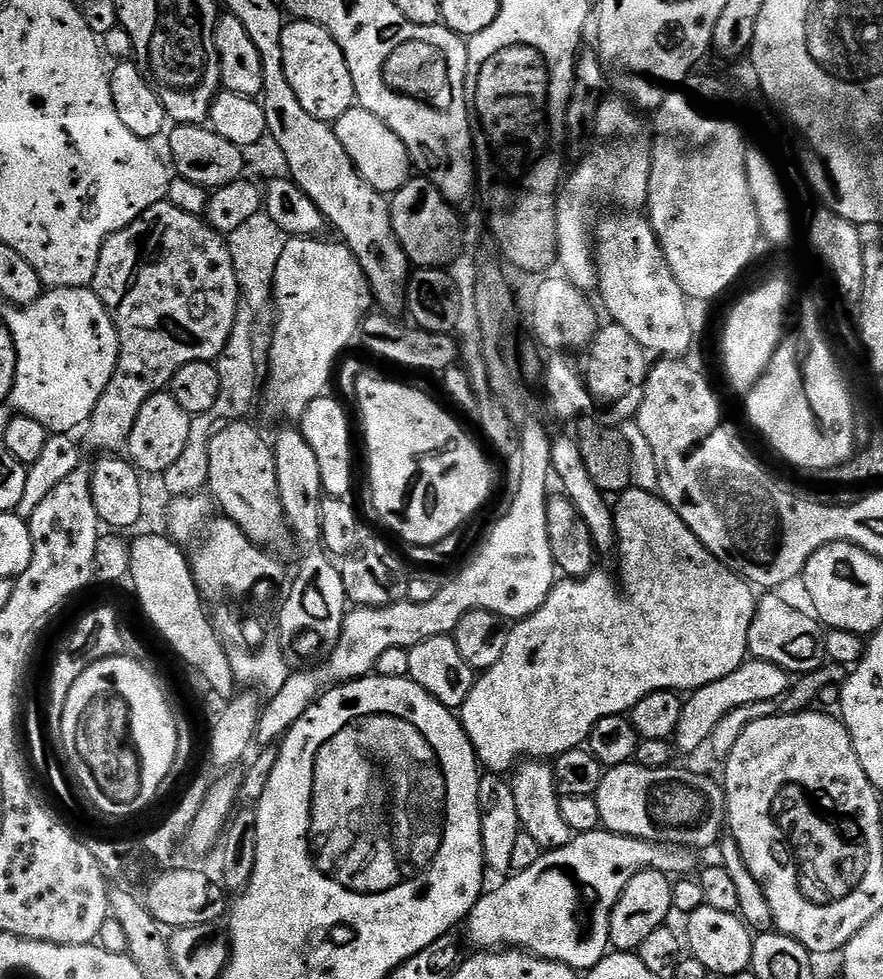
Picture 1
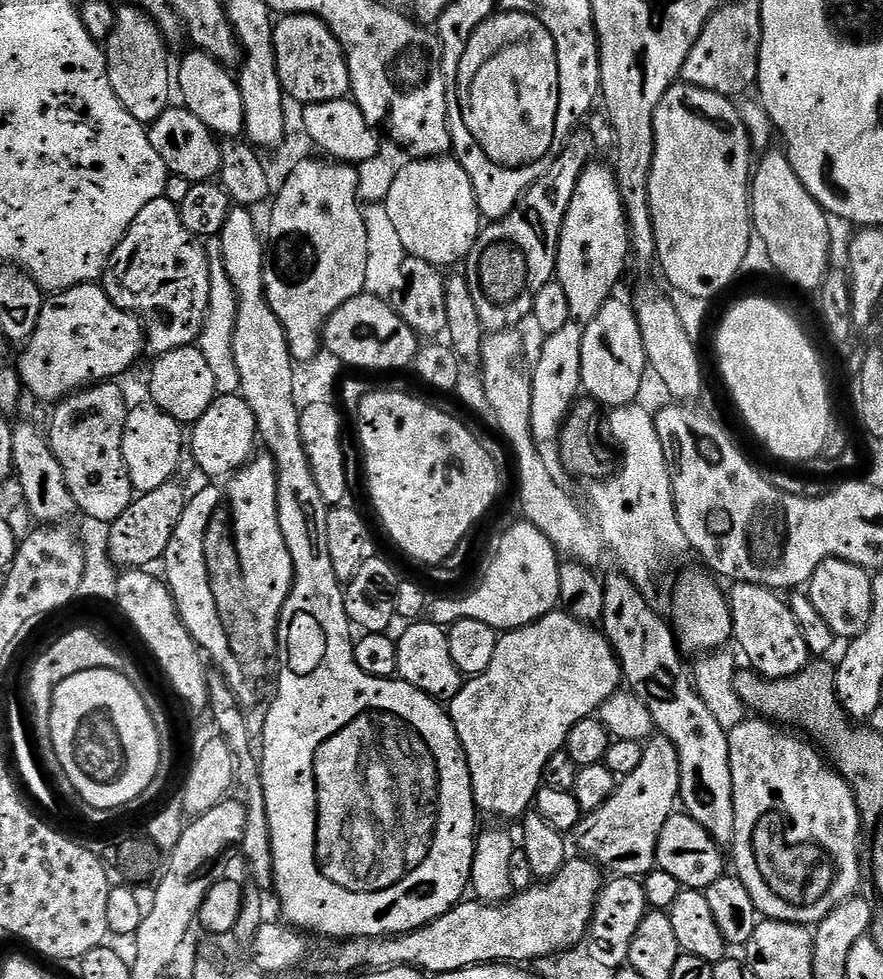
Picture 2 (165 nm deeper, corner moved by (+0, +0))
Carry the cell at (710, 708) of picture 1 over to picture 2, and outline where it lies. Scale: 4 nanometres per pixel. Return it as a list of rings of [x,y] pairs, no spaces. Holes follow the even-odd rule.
[[[656,734],[644,744],[642,763],[634,769],[634,774],[623,777],[612,791],[612,797],[598,810],[581,815],[578,826],[570,834],[577,853],[595,862],[605,873],[613,877],[630,876],[643,878],[657,867],[656,851],[662,834],[662,826],[677,811],[680,798],[680,763],[678,750],[662,734]]]

